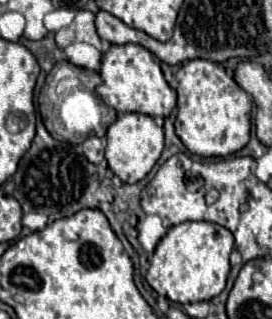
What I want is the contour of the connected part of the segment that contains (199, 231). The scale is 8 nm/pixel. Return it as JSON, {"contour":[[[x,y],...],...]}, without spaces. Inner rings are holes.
{"contour":[[[187,221],[175,225],[167,231],[165,239],[157,245],[153,253],[151,267],[147,271],[147,283],[161,295],[161,287],[165,295],[173,303],[195,303],[195,301],[211,301],[217,297],[227,283],[229,275],[229,255],[235,247],[235,239],[231,231],[217,223],[207,221]]]}

